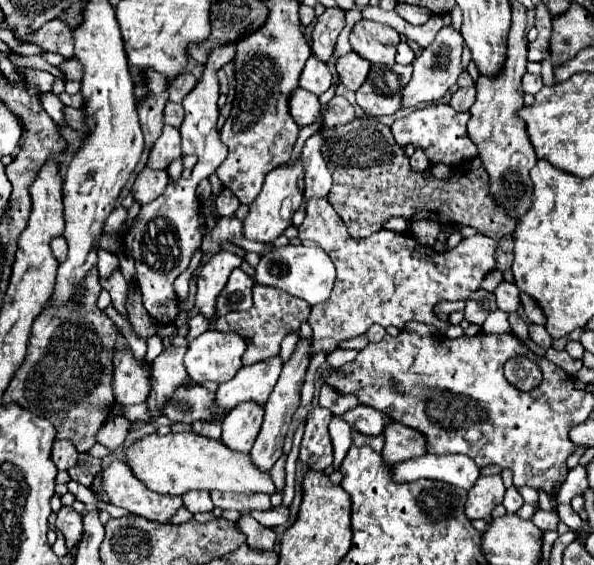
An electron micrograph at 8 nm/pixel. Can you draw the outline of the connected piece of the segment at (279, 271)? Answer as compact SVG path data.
M286 244L274 248L266 256L262 256L260 264L256 266L258 284L276 286L296 298L306 300L310 306L328 300L334 286L334 276L336 276L336 268L328 260L328 254L318 246L304 246L304 244Z

